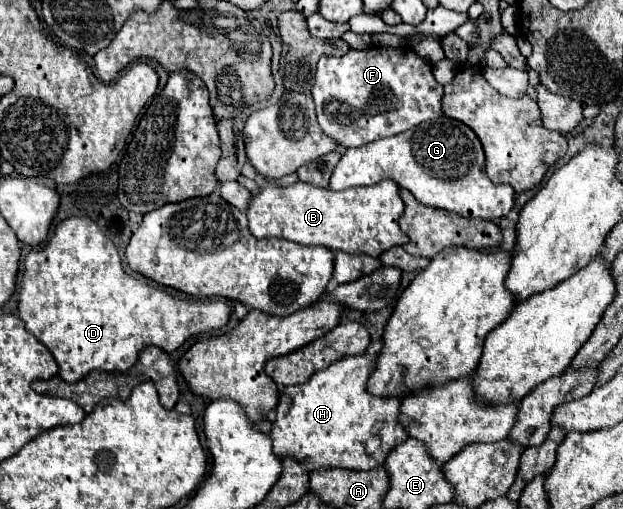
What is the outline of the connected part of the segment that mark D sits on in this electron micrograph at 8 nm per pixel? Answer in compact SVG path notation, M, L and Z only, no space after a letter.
M70 217L56 225L52 241L26 255L18 313L26 329L54 355L60 377L68 383L78 383L78 379L84 379L90 371L130 369L136 363L136 353L146 347L154 345L164 351L174 351L192 335L220 329L228 323L230 307L220 299L192 299L168 293L162 287L148 285L128 275L122 267L118 249L102 229L90 217Z

